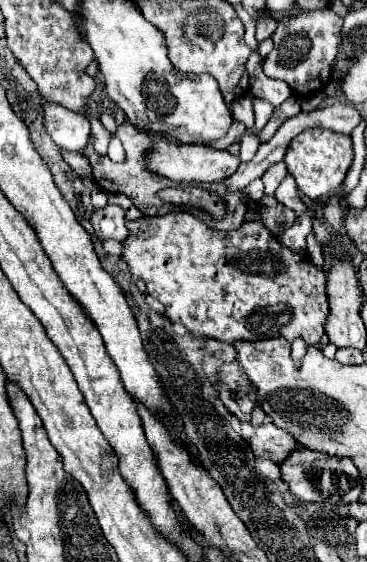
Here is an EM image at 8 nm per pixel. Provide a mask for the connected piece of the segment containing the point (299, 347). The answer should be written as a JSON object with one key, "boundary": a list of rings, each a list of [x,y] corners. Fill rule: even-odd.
{"boundary":[[[295,339],[291,343],[291,349],[292,349],[291,355],[297,367],[300,366],[300,362],[302,361],[306,353],[307,346],[308,345],[302,339]]]}

